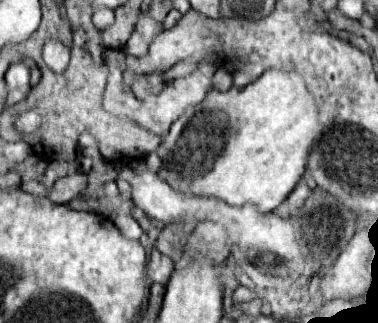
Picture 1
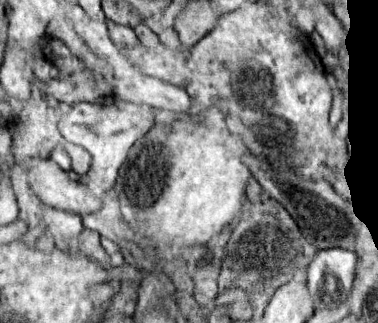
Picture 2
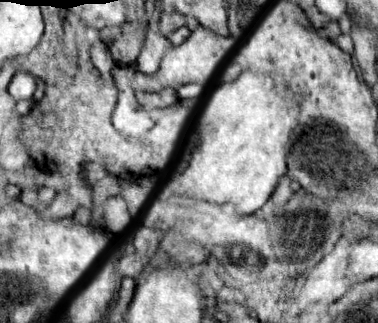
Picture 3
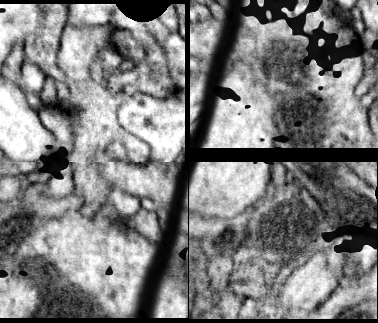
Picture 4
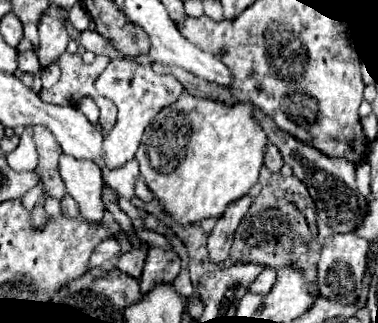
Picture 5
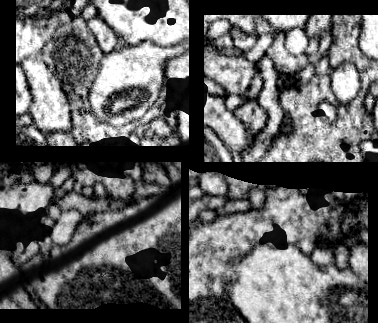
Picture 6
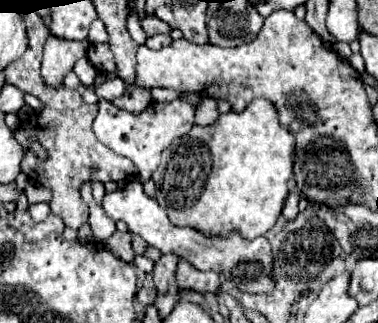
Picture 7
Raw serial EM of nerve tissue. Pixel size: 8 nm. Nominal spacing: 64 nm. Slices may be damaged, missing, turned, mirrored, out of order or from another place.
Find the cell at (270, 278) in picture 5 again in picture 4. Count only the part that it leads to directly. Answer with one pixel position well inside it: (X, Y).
(245, 289)

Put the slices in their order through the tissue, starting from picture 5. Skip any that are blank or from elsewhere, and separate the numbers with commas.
5, 2, 4, 7, 3, 1, 6

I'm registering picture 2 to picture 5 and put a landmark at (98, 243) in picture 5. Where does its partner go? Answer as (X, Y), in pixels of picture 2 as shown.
(85, 288)

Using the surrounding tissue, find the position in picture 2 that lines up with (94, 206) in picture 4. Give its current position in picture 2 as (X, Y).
(39, 228)

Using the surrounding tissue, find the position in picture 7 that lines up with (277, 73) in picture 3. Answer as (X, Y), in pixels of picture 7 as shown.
(289, 95)

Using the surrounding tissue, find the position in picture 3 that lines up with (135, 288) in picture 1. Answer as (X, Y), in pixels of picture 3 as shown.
(107, 282)

